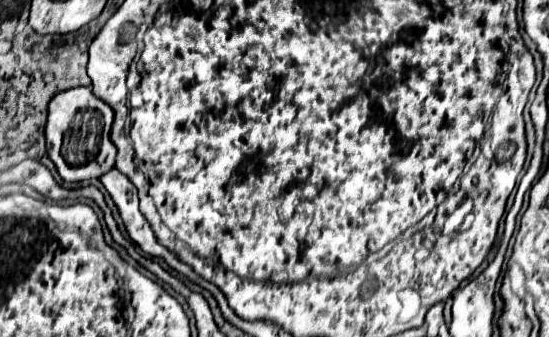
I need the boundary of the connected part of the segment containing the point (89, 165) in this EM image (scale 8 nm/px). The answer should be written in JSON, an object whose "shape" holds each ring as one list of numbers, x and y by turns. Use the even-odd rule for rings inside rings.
{"shape":[[76,87,58,93,48,105,46,123,46,147,54,161,60,177,66,183,84,183,90,179,100,179,116,163,116,145,110,141,114,113,98,99,90,87]]}

